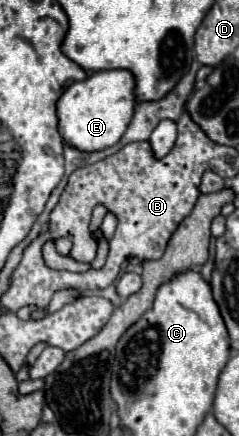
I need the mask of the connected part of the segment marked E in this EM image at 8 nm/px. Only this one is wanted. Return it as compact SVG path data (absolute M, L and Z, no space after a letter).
M106 70L94 72L88 78L70 84L64 94L56 102L58 116L58 132L64 142L82 152L96 152L114 146L122 132L126 132L126 124L130 124L130 116L134 114L134 76L126 70Z

